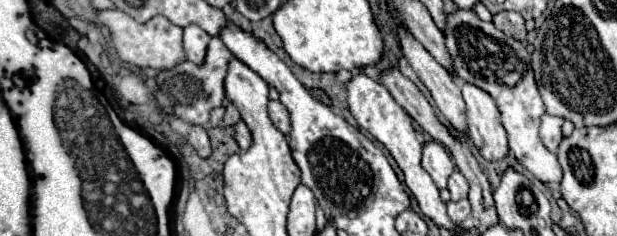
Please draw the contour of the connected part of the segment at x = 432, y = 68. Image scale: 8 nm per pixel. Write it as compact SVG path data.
M397 24L397 36L399 36L399 42L401 42L403 56L409 60L411 68L417 72L421 82L429 88L437 108L443 112L443 116L449 120L449 124L457 132L467 132L467 108L465 108L465 100L463 100L463 94L461 94L461 86L447 74L447 70L443 70L443 66L439 66L439 62L435 62L435 58L431 58L431 54L427 54L423 44L405 26Z

